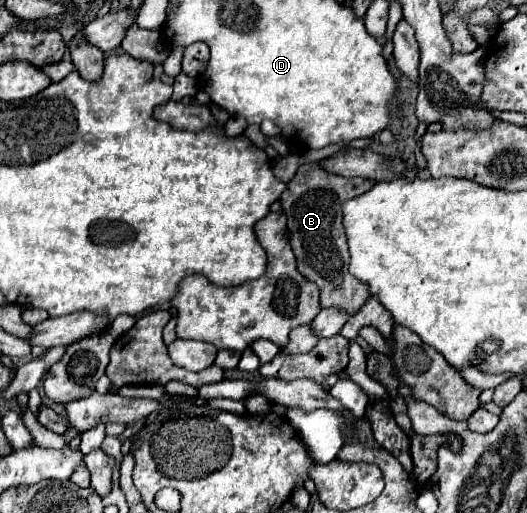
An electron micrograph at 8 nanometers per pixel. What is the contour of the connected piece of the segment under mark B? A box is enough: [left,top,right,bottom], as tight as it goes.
[279,163,373,315]

